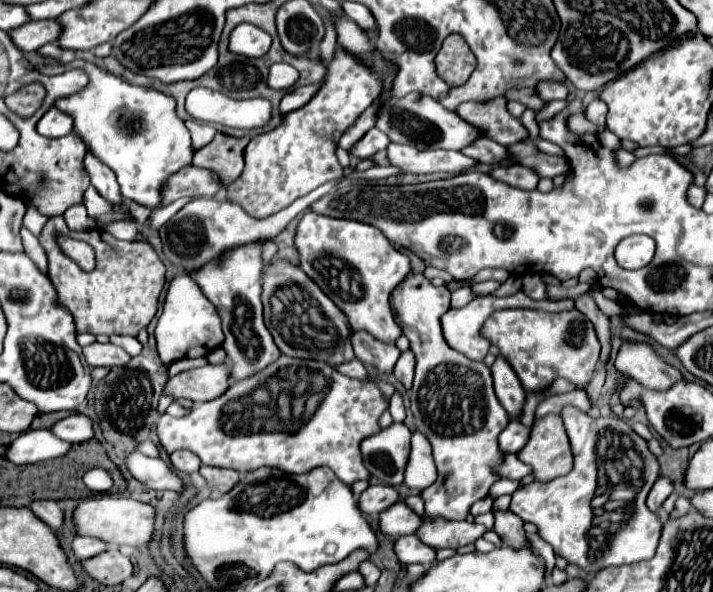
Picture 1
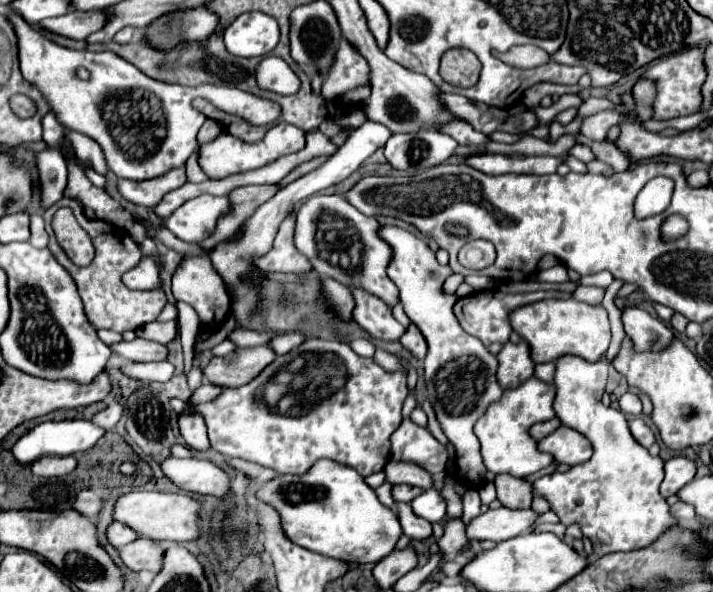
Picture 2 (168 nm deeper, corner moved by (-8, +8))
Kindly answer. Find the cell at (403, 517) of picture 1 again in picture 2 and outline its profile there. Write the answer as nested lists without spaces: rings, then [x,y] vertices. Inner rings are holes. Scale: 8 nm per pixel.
[[[431,488],[429,492],[423,492],[421,496],[417,496],[413,502],[413,512],[429,522],[441,522],[447,516],[447,504],[441,496],[439,490]]]

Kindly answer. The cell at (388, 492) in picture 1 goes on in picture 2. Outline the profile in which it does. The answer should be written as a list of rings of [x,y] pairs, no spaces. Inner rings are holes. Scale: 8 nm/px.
[[[395,484],[393,486],[393,498],[395,502],[411,502],[421,494],[421,488],[409,486],[409,484]]]

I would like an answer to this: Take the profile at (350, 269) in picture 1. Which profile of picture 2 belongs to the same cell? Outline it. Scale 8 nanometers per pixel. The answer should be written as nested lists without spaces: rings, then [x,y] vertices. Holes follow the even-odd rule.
[[[315,194],[315,198],[313,196],[307,198],[297,210],[295,246],[299,252],[303,252],[311,260],[315,272],[319,272],[321,276],[333,278],[345,286],[363,288],[379,296],[381,300],[385,300],[389,306],[395,306],[399,302],[399,292],[385,272],[391,260],[391,250],[389,250],[389,244],[379,238],[377,228],[379,228],[379,222],[375,218],[361,214],[355,206],[347,202],[343,194],[333,194],[333,196]],[[341,220],[343,220],[343,226],[349,230],[335,232],[335,226]]]

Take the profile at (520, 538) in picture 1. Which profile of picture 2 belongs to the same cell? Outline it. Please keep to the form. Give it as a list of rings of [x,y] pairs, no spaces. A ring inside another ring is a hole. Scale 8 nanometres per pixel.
[[[497,474],[495,476],[495,488],[497,488],[497,498],[501,500],[503,506],[507,508],[529,508],[531,500],[533,500],[533,484],[517,478],[517,476],[509,476],[509,474]]]

